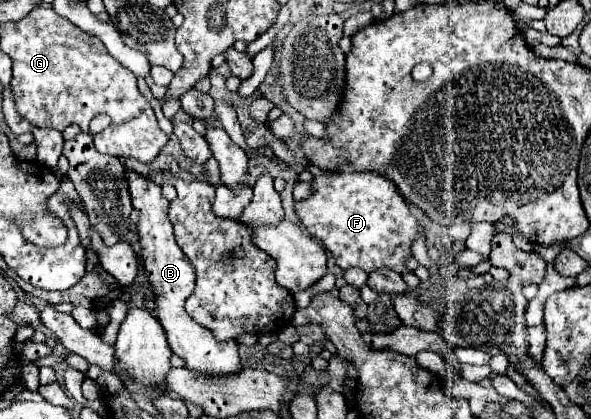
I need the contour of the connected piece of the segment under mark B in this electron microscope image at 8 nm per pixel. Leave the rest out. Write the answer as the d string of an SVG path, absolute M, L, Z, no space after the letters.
M127 172L129 182L129 194L133 208L139 214L137 222L137 234L139 234L139 246L141 246L141 262L145 276L155 292L155 316L161 322L163 330L167 332L169 348L185 360L185 368L207 374L207 376L231 376L239 374L243 370L241 358L239 358L239 344L237 340L225 340L219 342L205 326L199 326L187 312L185 312L185 294L193 294L195 288L195 270L191 262L185 258L181 248L177 246L173 238L173 226L167 218L169 202L161 196L161 186L153 184L151 180Z

